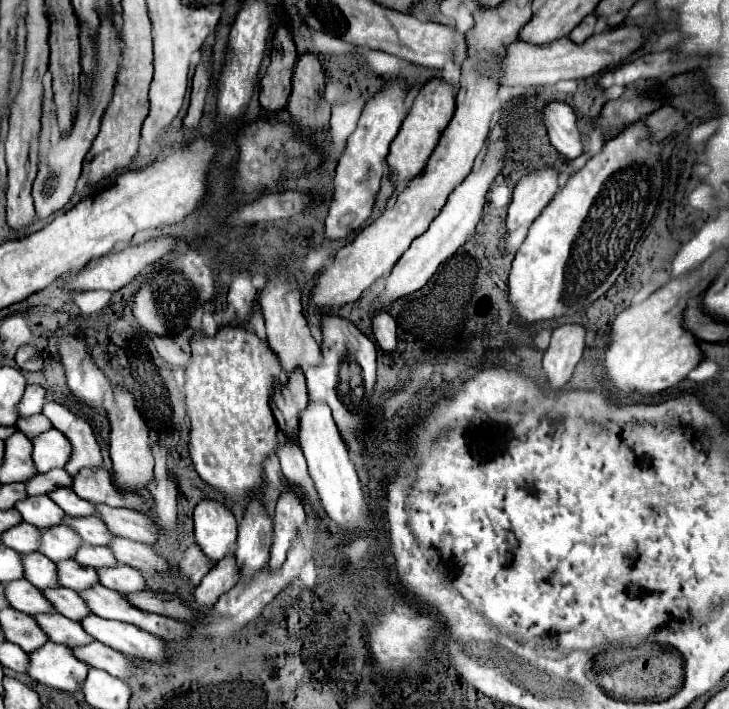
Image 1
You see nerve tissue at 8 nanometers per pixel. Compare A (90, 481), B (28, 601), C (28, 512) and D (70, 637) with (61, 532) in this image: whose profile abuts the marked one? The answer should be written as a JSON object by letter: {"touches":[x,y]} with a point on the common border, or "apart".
{"A":"apart","B":"apart","C":{"touches":[53,527]},"D":"apart"}

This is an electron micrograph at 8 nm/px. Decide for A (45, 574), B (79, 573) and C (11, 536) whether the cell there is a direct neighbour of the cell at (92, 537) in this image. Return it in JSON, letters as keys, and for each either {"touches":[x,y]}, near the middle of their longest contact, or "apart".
{"A":"apart","B":"apart","C":"apart"}

